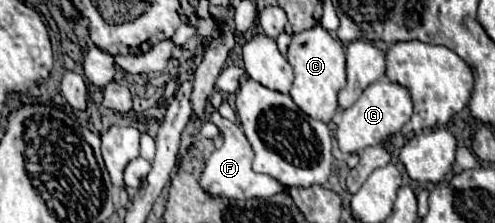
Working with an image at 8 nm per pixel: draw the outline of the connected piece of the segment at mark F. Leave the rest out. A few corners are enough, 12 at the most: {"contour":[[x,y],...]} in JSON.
{"contour":[[219,113],[223,145],[201,175],[207,193],[229,199],[273,197],[285,189],[251,169],[241,127]]}

